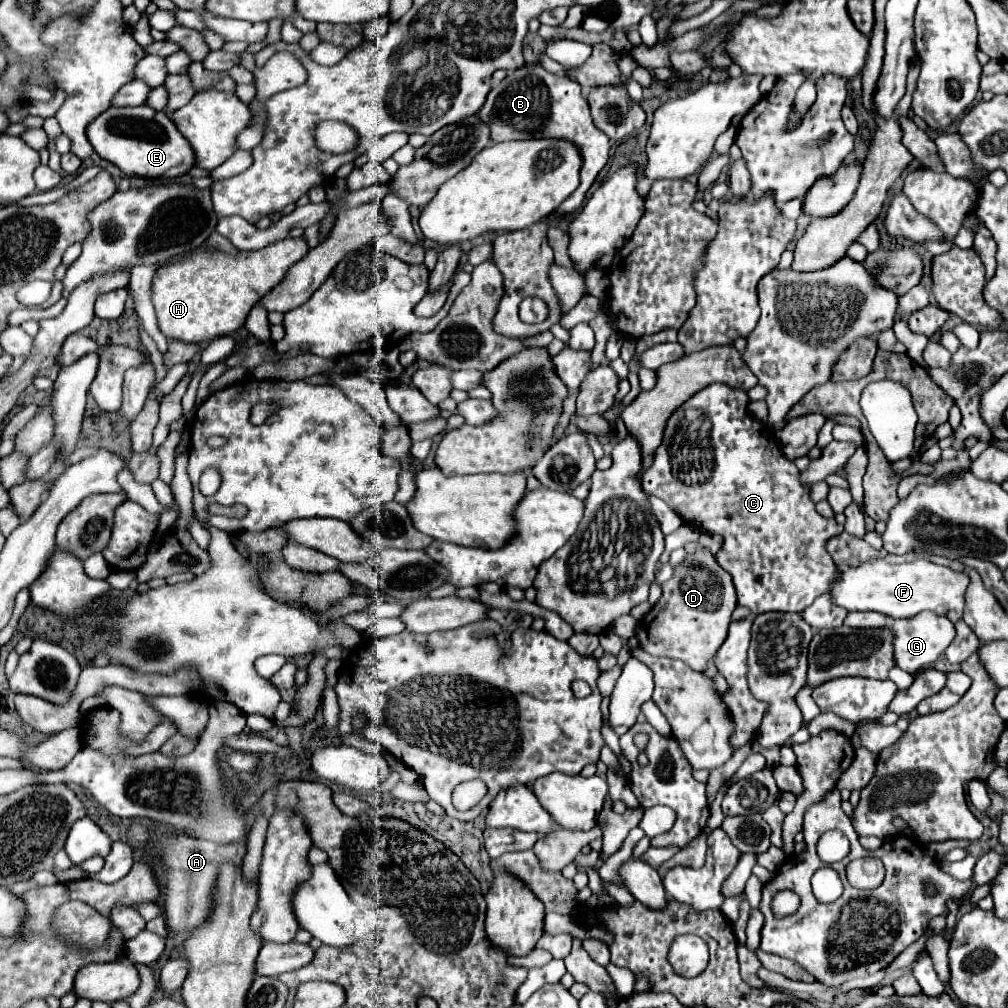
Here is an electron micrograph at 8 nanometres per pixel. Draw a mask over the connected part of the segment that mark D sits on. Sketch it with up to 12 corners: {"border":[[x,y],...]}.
{"border":[[709,550],[687,554],[637,628],[651,656],[701,672],[737,594]]}

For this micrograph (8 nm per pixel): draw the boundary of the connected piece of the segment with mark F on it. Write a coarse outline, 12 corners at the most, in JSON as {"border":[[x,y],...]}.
{"border":[[909,552],[843,576],[835,604],[963,618],[969,576]]}

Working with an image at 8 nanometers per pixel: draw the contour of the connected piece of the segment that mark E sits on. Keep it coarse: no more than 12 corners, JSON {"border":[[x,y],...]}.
{"border":[[105,110],[87,128],[127,176],[177,178],[195,152],[165,112]]}

